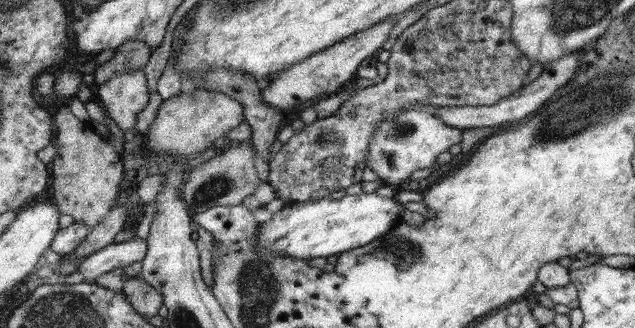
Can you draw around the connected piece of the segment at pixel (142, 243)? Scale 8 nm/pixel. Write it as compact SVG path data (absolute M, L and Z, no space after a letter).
M137 237L124 243L113 242L101 251L82 258L75 273L82 275L84 282L92 282L102 274L142 261L147 251L146 240Z

